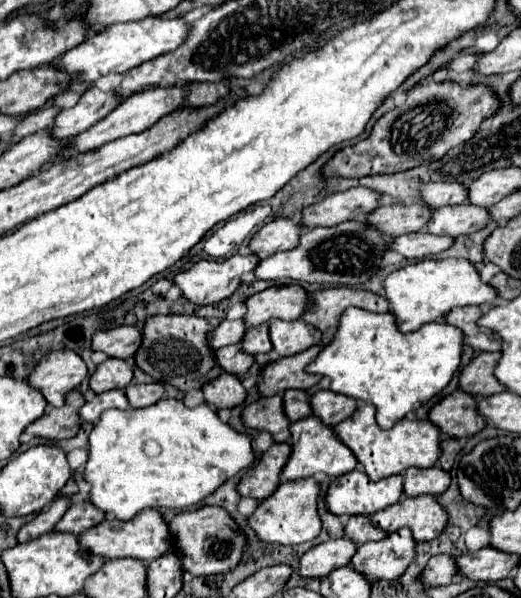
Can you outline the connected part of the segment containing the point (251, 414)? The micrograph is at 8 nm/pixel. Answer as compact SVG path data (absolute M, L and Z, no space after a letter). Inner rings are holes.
M280 396L258 398L242 410L242 424L252 430L266 430L272 434L274 442L286 442L290 438L290 422L280 410Z

